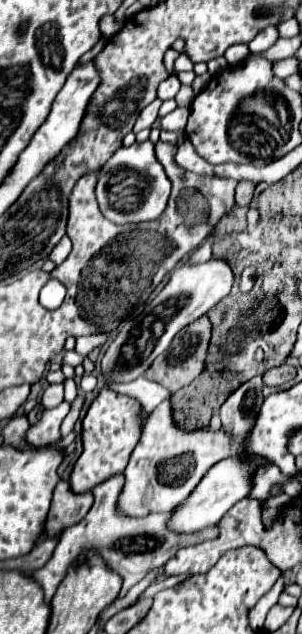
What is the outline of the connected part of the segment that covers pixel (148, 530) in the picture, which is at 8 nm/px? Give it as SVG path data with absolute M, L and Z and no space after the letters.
M117 473L117 475L109 477L107 481L99 483L99 487L93 489L95 503L93 503L91 511L79 523L75 523L73 527L69 527L69 529L63 531L63 535L61 535L61 539L57 543L57 549L55 549L53 557L49 559L49 563L43 569L31 573L33 579L43 585L45 601L47 603L55 595L57 585L61 583L61 579L65 577L67 567L73 563L73 559L81 551L89 551L89 549L95 547L103 555L103 559L107 561L107 565L115 573L119 573L123 577L119 599L125 596L125 593L129 591L129 587L133 587L135 583L139 583L151 569L155 569L155 567L163 569L163 565L181 547L191 547L193 543L203 543L203 541L209 541L209 539L217 537L217 525L205 527L205 529L195 531L195 533L175 533L175 531L167 529L167 521L171 519L173 511L169 511L169 513L153 513L153 515L145 515L145 517L127 517L127 515L121 515L117 511L117 499L119 499L119 493L123 489L123 481L125 481L123 475Z

